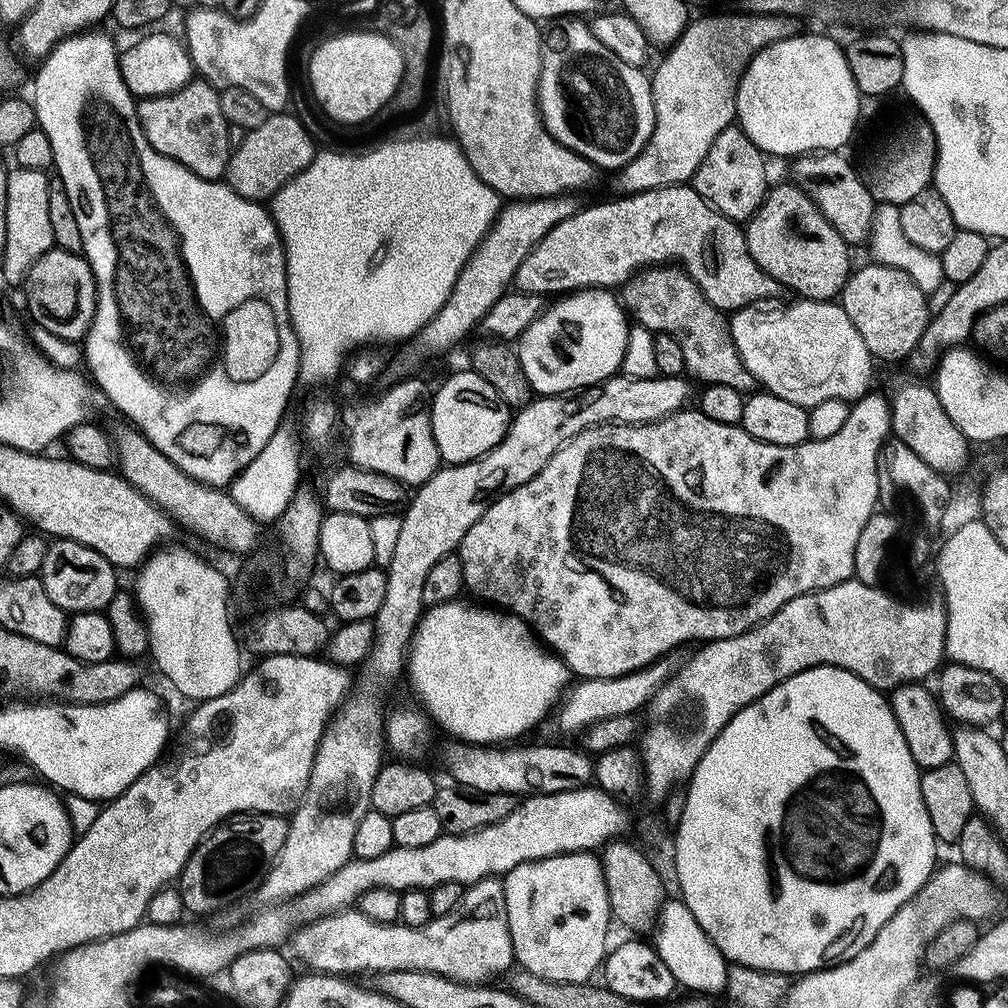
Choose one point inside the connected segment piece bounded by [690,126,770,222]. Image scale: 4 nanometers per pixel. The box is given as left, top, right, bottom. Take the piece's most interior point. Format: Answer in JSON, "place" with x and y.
{"place":[733,169]}

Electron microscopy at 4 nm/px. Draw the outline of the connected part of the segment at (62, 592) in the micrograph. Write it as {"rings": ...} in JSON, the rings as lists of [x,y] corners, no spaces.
{"rings":[[[53,539],[45,547],[44,561],[38,575],[46,586],[46,594],[50,594],[50,602],[69,614],[104,612],[118,591],[118,572],[114,565],[102,558],[98,550],[90,550],[90,546],[82,546],[82,542],[73,540]]]}

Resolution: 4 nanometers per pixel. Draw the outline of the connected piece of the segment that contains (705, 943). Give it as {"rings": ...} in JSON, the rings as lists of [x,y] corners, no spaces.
{"rings":[[[678,898],[667,899],[657,913],[657,923],[652,938],[656,953],[670,972],[679,987],[694,994],[716,996],[723,993],[728,977],[729,963],[713,944],[713,940],[699,926],[694,914]]]}

